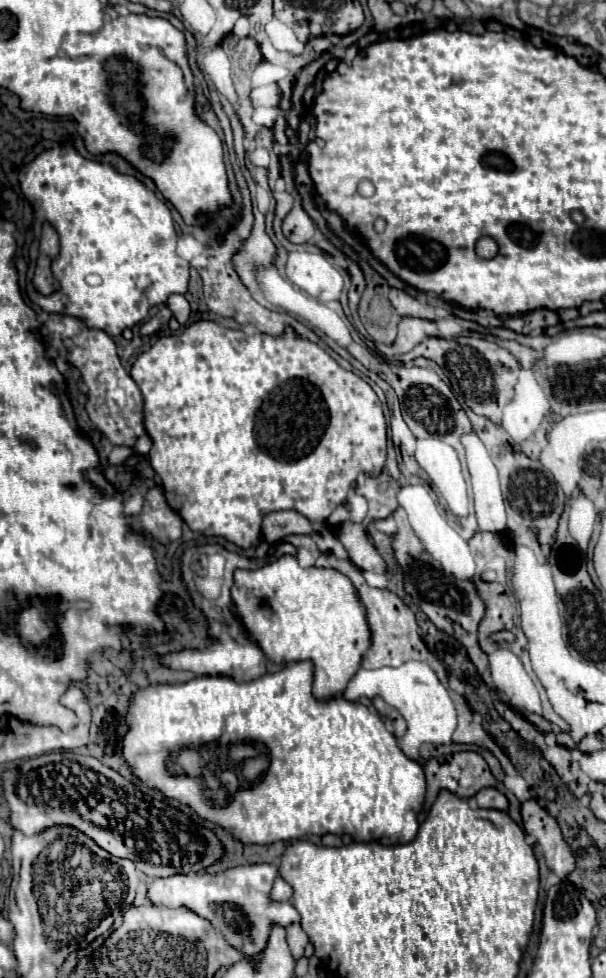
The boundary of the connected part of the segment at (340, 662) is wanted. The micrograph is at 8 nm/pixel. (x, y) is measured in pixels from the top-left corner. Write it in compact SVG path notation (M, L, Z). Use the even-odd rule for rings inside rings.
M282 555L256 571L238 569L232 601L244 627L252 633L252 641L260 645L266 657L274 663L306 659L314 663L312 693L320 701L342 695L370 647L370 627L358 593L348 577L334 569L302 569L296 557Z

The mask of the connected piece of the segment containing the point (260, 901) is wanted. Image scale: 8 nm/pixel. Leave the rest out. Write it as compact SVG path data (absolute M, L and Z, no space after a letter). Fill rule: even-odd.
M246 865L246 867L236 867L236 869L228 869L222 875L208 875L208 873L192 873L188 877L184 875L174 875L174 877L166 877L166 879L156 879L152 881L150 889L148 889L148 897L162 907L184 907L194 911L198 917L210 921L216 929L220 929L226 937L226 941L234 947L244 951L246 955L254 955L254 953L262 953L262 949L268 947L268 937L272 933L274 925L282 925L288 927L294 921L300 921L300 915L296 911L296 907L292 903L282 903L282 901L274 901L270 897L272 885L278 877L278 867L276 865ZM222 903L236 903L242 911L242 915L248 921L248 929L244 929L244 933L236 933L236 929L228 927L224 917L218 913L218 907Z

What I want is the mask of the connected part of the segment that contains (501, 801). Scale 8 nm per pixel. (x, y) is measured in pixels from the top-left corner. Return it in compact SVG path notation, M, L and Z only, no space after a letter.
M482 789L480 793L476 793L476 803L478 807L484 809L498 809L498 811L508 811L508 799L504 793L500 793L498 789Z

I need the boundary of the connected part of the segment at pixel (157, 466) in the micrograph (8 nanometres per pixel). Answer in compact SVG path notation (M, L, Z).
M196 321L186 327L182 333L160 337L146 353L142 353L130 369L132 379L142 391L144 397L144 427L152 439L150 463L154 471L162 477L164 495L168 505L186 521L192 531L204 535L216 535L232 541L234 545L248 549L264 541L262 519L272 511L294 509L306 515L314 523L324 523L330 513L346 501L348 491L356 485L358 475L380 475L386 461L386 421L382 415L382 405L372 387L354 375L352 371L342 369L326 351L316 343L298 339L292 329L286 329L284 335L272 337L264 333L246 335L244 331L226 329L214 321Z

